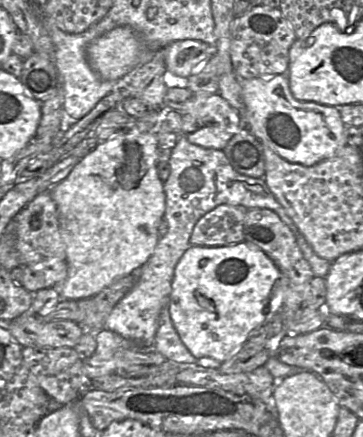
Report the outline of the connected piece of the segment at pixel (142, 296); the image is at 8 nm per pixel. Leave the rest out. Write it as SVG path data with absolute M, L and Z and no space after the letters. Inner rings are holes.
M179 135L177 143L172 149L168 163L170 165L170 175L163 185L166 198L164 219L168 222L168 232L165 236L159 239L151 257L140 267L140 276L135 286L115 305L109 314L105 322L106 329L121 335L125 339L128 339L137 345L140 345L140 347L154 348L154 340L159 326L161 310L165 306L170 305L174 270L183 254L190 246L192 246L190 243L190 237L194 226L203 215L221 204L242 206L247 209L266 208L274 211L294 234L300 250L310 264L314 277L325 278L327 276L332 262L319 257L313 251L293 220L288 216L283 206L277 201L268 188L264 177L254 178L240 174L232 167L223 150L204 148L192 144L183 135Z

